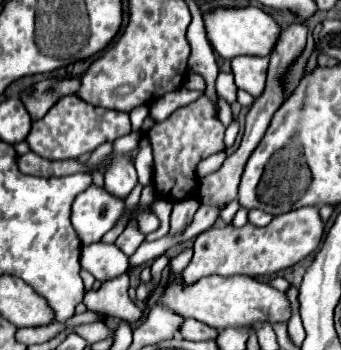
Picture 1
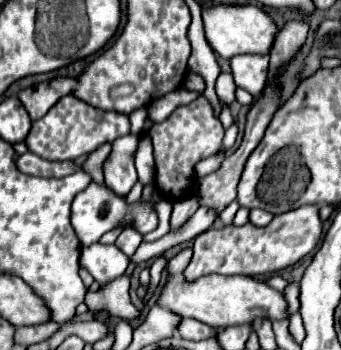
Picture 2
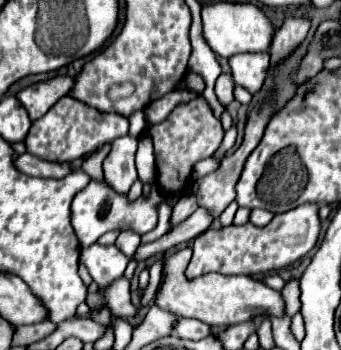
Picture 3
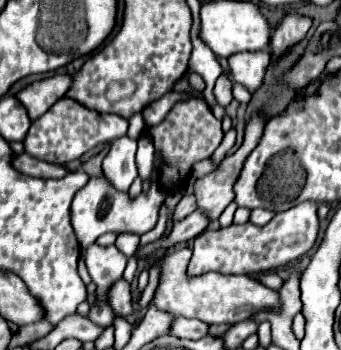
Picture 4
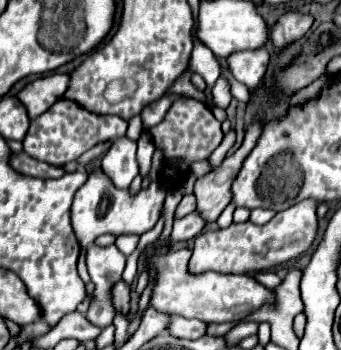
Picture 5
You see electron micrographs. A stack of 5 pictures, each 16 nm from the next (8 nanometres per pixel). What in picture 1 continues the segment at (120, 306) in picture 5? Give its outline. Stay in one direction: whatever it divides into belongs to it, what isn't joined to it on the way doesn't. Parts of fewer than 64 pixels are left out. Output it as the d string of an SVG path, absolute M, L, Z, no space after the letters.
M128 274L118 276L116 280L110 280L108 284L102 284L100 290L86 291L83 303L88 306L88 310L96 312L108 312L108 316L126 320L126 322L136 322L142 318L142 310L136 308L128 296Z

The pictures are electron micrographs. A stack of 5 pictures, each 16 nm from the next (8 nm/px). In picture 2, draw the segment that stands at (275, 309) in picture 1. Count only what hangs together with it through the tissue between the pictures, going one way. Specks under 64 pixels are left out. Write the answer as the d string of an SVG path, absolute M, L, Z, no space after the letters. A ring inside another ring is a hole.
M190 248L180 250L178 254L170 256L166 262L166 282L160 290L158 306L166 308L182 318L196 318L212 328L228 328L246 322L256 322L258 318L284 318L286 316L286 300L282 292L270 288L266 282L250 278L250 276L200 276L188 284L184 280L184 268L190 262ZM188 254L188 256L186 256Z

